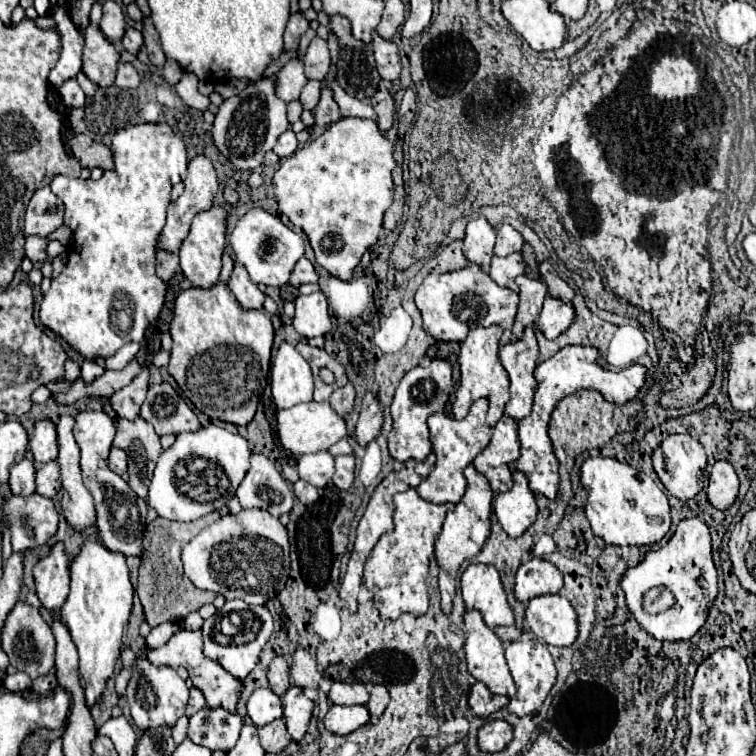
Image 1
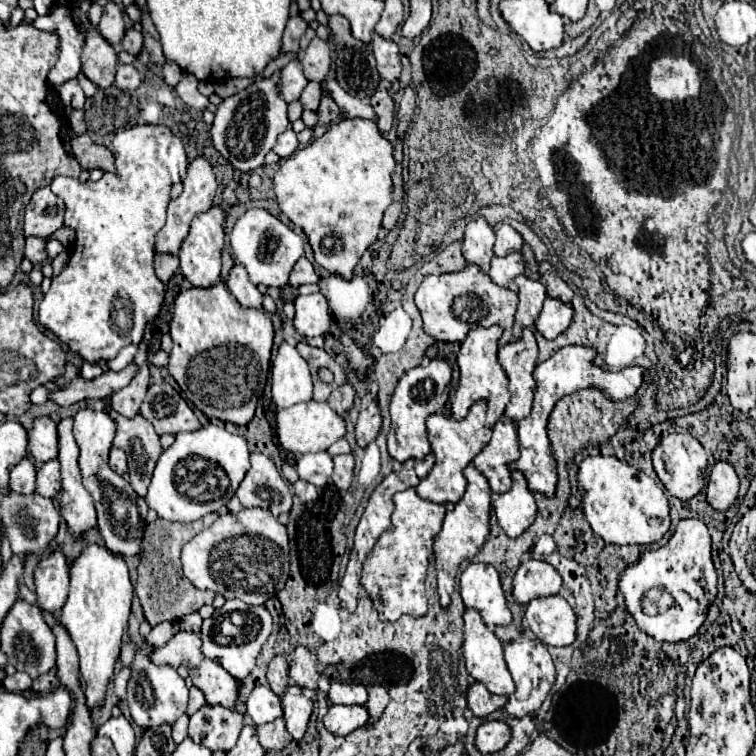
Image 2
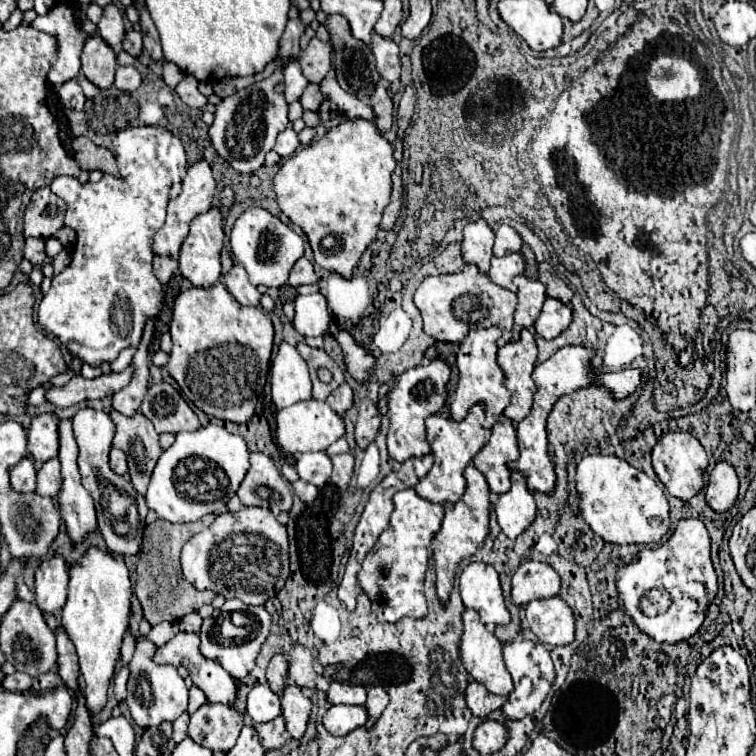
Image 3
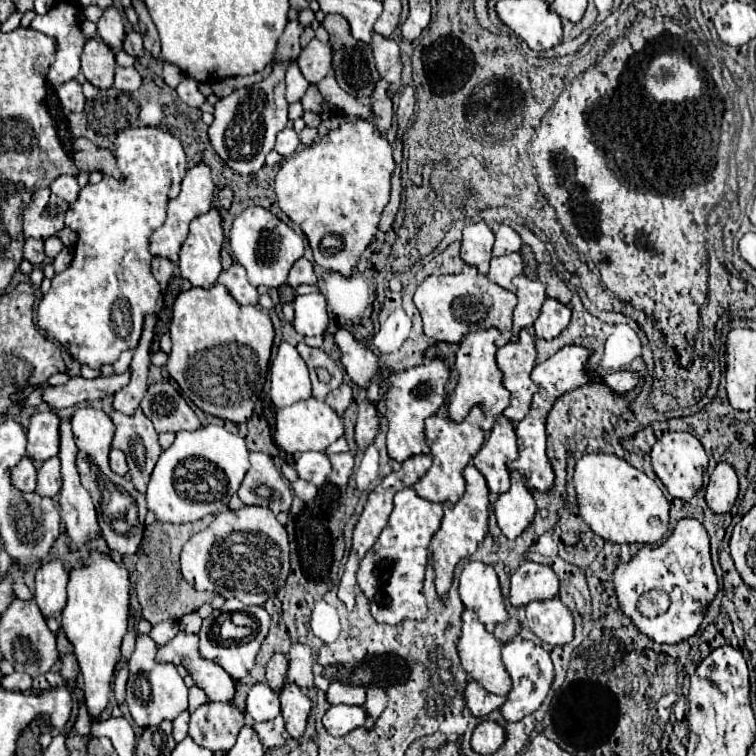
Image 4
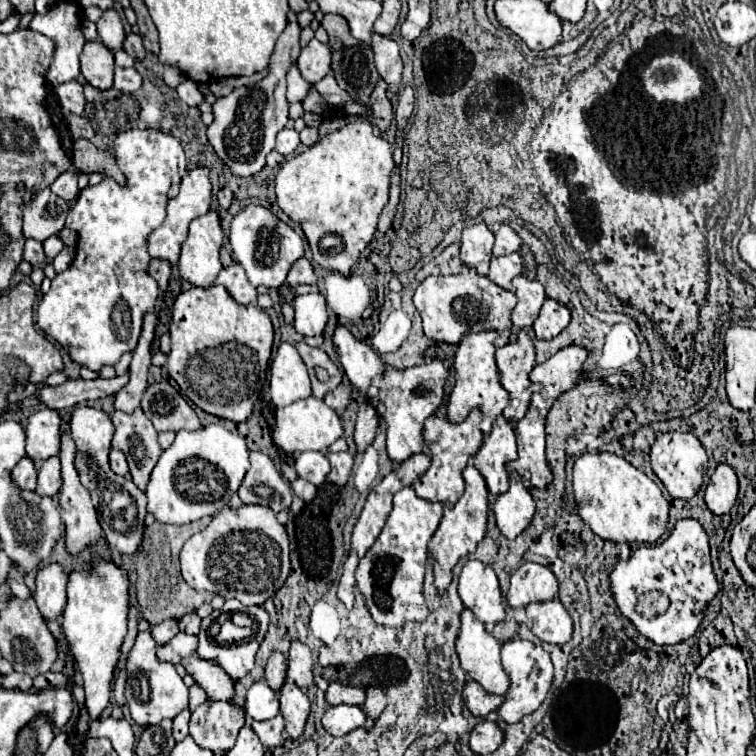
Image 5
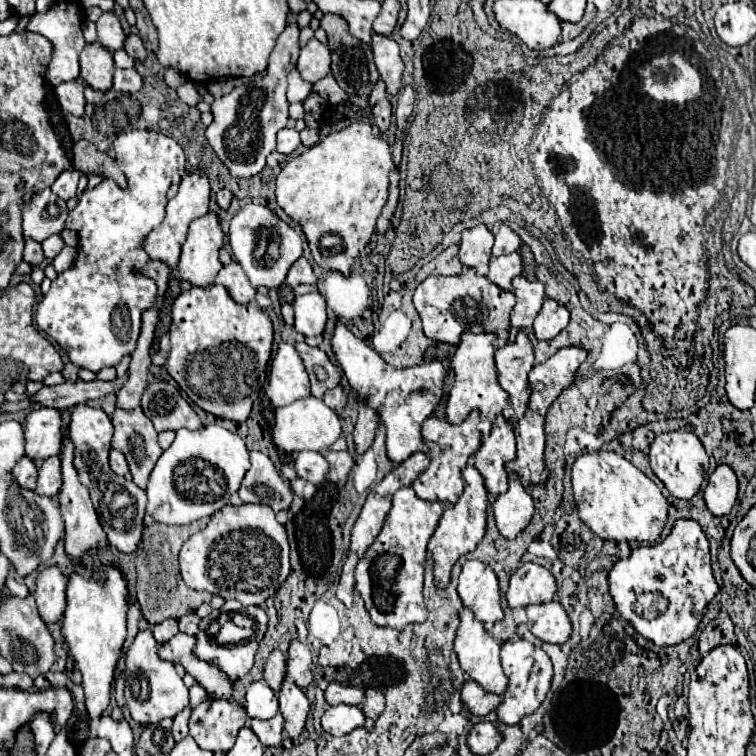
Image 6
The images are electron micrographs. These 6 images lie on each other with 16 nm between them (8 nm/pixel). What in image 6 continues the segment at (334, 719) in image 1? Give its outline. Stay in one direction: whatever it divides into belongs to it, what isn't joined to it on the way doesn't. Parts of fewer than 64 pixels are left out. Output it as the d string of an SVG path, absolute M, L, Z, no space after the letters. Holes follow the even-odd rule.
M330 706L322 716L322 730L332 736L344 736L360 726L364 726L364 714L358 706Z

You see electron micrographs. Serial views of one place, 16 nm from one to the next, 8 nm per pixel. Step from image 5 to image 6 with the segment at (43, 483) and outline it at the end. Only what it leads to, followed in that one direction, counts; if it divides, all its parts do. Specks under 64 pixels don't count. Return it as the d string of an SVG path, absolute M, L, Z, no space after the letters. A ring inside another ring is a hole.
M50 456L44 460L40 472L38 472L38 486L36 492L40 496L56 496L62 486L62 474L60 474L60 456Z

